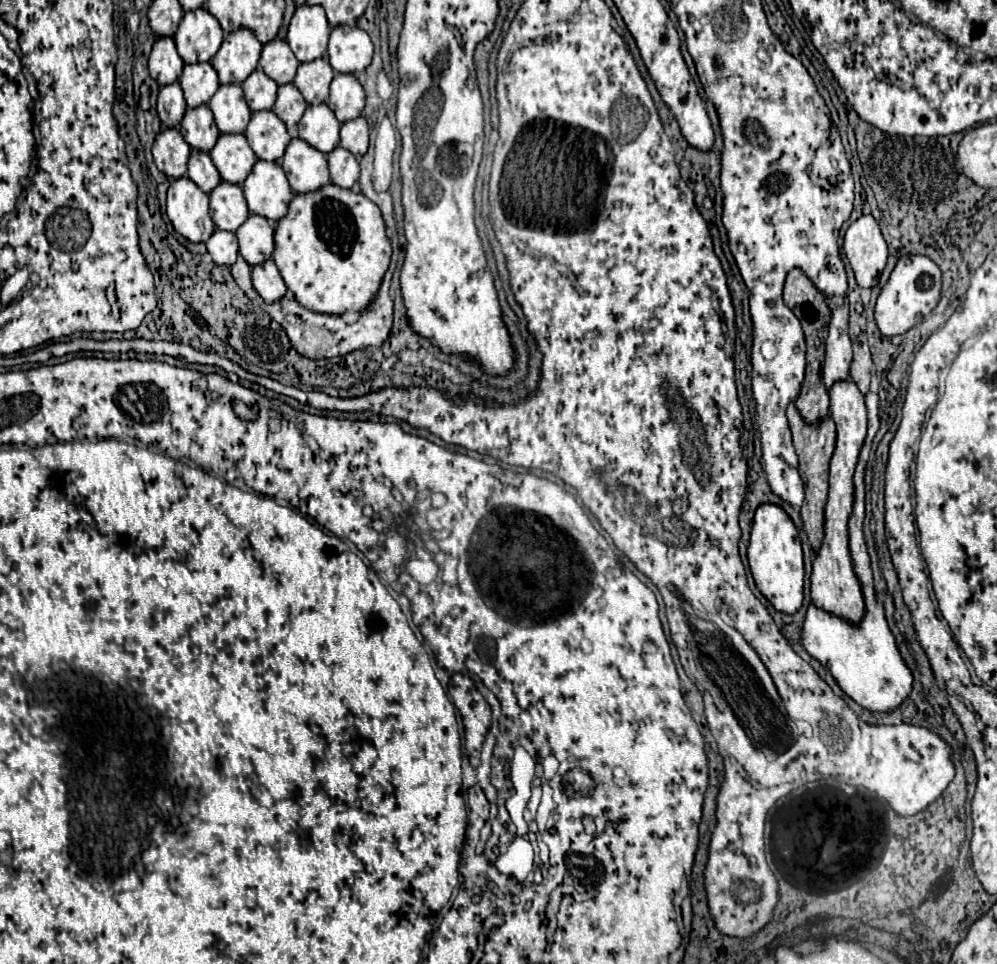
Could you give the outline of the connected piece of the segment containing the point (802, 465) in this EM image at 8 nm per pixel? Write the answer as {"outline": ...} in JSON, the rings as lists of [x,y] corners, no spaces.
{"outline":[[[791,402],[787,406],[787,418],[789,418],[789,428],[793,432],[793,444],[799,456],[799,472],[805,484],[805,502],[801,508],[801,520],[803,520],[803,530],[809,536],[809,542],[813,546],[813,550],[817,550],[821,546],[823,540],[823,510],[825,510],[825,500],[827,500],[827,476],[829,476],[829,460],[833,456],[833,448],[835,448],[835,422],[825,416],[815,424],[807,424],[795,402]]]}

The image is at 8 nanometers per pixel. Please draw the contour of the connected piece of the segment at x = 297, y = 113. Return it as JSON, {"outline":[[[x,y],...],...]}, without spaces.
{"outline":[[[281,84],[279,86],[273,112],[287,124],[289,132],[295,132],[297,122],[305,114],[305,108],[307,108],[307,102],[293,84]]]}

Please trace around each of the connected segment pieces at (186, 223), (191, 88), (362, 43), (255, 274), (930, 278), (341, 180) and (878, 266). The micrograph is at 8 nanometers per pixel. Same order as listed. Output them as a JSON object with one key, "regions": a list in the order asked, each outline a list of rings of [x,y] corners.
{"regions":[[[[187,176],[175,178],[167,190],[167,216],[175,230],[191,242],[205,242],[213,234],[209,196]]],[[[197,62],[197,64],[185,64],[179,76],[179,84],[185,92],[187,106],[195,108],[197,104],[211,100],[211,96],[219,88],[219,78],[209,62]]],[[[335,26],[329,38],[329,64],[335,72],[363,72],[373,56],[369,34],[357,26]]],[[[269,258],[263,264],[255,264],[251,266],[251,278],[253,278],[253,286],[255,290],[267,300],[281,300],[281,296],[285,296],[287,286],[275,266],[275,262]]],[[[923,254],[903,256],[899,258],[895,270],[891,272],[889,282],[881,290],[875,304],[875,322],[883,336],[895,336],[907,332],[913,324],[921,322],[925,314],[929,314],[941,296],[941,270],[939,266]]],[[[335,146],[327,154],[327,160],[329,160],[329,172],[333,184],[341,188],[351,188],[359,180],[359,162],[349,150]]],[[[861,216],[849,226],[843,250],[859,288],[873,288],[887,264],[887,244],[873,216]]]]}

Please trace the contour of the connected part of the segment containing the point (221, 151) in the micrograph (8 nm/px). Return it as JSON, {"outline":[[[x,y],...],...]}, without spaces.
{"outline":[[[219,134],[217,144],[211,150],[211,158],[221,178],[231,184],[243,184],[257,162],[255,152],[245,140],[245,134]]]}

